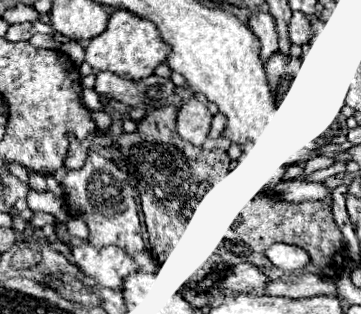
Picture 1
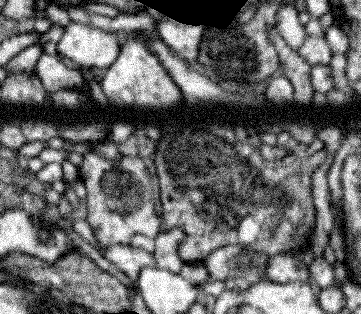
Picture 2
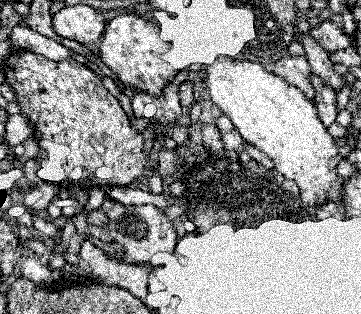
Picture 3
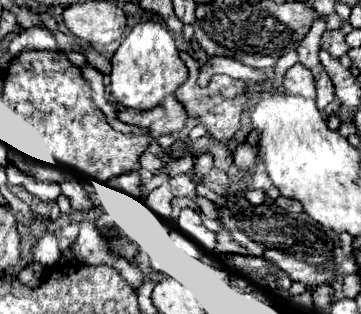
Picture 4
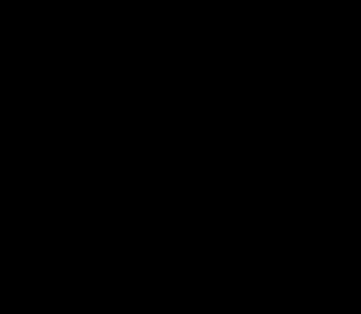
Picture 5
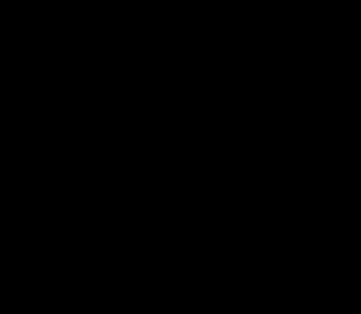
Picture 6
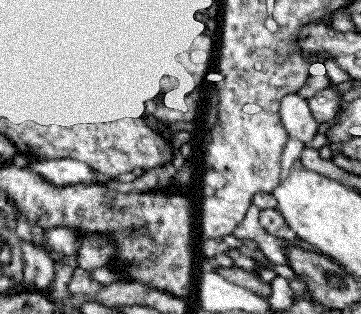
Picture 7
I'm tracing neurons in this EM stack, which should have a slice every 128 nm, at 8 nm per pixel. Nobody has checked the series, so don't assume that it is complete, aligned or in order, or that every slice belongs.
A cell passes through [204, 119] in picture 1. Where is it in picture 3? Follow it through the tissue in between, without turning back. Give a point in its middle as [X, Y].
[214, 145]

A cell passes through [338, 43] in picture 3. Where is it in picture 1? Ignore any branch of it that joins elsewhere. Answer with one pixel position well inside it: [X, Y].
[302, 0]

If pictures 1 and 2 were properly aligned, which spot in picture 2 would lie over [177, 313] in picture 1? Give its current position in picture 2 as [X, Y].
[170, 289]

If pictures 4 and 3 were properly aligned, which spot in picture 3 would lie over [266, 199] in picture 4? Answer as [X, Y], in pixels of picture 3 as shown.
[270, 181]

